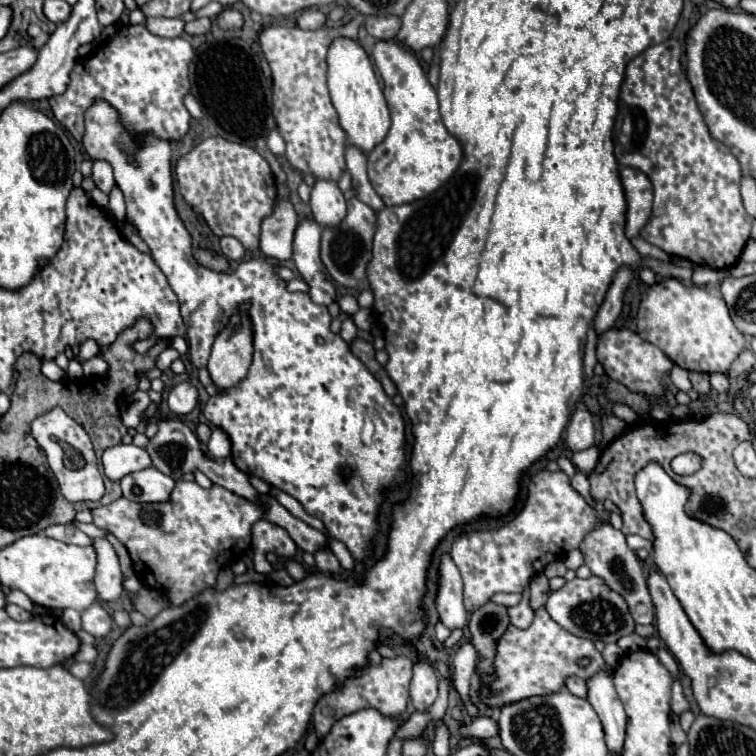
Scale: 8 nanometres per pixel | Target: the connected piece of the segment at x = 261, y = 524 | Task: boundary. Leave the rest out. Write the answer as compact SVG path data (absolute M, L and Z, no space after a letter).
M258 520L252 528L252 548L254 548L254 570L260 574L270 574L272 566L264 558L266 552L274 552L282 558L292 558L298 552L296 542L288 536L282 526L268 520Z

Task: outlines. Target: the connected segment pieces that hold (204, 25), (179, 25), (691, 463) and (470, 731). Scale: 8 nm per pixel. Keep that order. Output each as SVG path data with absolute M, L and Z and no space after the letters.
M196 18L186 24L186 34L206 34L212 26L210 18Z
M148 18L146 28L152 34L164 36L164 38L178 38L184 34L184 20L182 18Z
M684 452L684 454L678 454L676 458L672 458L670 466L672 466L674 474L690 476L690 474L694 474L694 472L700 470L702 460L700 460L700 456L696 452Z
M478 716L474 722L470 722L470 726L462 726L460 734L462 736L474 736L480 740L494 738L494 736L498 736L498 722L494 722L488 716Z

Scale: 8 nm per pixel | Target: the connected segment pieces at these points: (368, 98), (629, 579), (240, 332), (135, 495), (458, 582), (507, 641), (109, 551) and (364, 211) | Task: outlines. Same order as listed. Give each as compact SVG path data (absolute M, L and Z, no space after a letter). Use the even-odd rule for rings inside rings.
M340 36L330 44L326 64L328 64L328 88L332 104L340 116L340 126L346 130L348 142L368 154L376 144L384 140L390 128L388 106L382 88L378 84L378 78L374 74L374 68L370 64L370 58L358 40Z
M602 526L600 530L592 530L580 544L580 552L584 554L586 566L592 570L592 574L600 576L608 584L608 588L612 588L614 592L620 592L620 596L624 596L624 600L628 602L628 610L632 612L632 618L636 624L654 622L654 604L648 594L642 562L638 560L636 552L628 548L626 536L620 530L614 530L612 526Z
M246 308L230 318L212 346L206 368L212 384L220 390L232 388L244 380L252 362L252 324L244 310Z
M156 468L132 472L120 480L122 496L130 502L166 502L176 480Z
M450 554L440 556L438 566L438 594L436 594L436 610L440 620L450 628L466 626L466 608L462 604L462 578L460 572L450 558Z
M544 608L534 614L534 622L526 630L518 630L508 626L506 634L498 642L496 654L496 674L484 676L482 684L482 698L490 706L506 706L530 696L552 694L564 688L564 680L568 676L588 678L604 666L602 654L594 648L590 640L572 636L564 628L560 628ZM580 660L588 660L588 666L580 666Z
M94 538L92 548L96 550L96 560L98 560L96 578L94 578L94 586L98 590L98 596L104 602L118 600L124 590L124 588L120 588L122 572L120 572L118 556L106 538Z
M356 196L348 200L348 214L336 228L322 230L322 262L328 274L342 286L354 288L358 292L368 290L366 266L372 260L372 236L376 232L376 212L360 202Z

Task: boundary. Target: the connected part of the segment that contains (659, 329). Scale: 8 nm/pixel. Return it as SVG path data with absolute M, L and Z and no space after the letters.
M666 278L664 282L648 288L648 294L640 302L640 310L638 310L638 334L642 340L658 346L678 366L706 374L716 374L716 372L728 374L732 362L738 358L740 352L746 350L744 334L734 326L722 296L708 294L706 288L702 286L686 286L676 278Z

